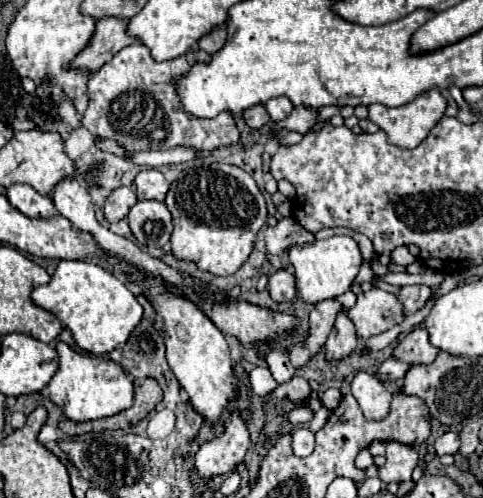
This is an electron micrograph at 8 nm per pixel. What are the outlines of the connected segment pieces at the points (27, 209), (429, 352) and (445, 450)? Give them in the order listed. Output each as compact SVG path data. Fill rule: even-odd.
M11 184L5 188L5 198L17 208L21 214L29 218L51 218L55 216L55 208L49 196L41 196L27 184Z
M417 326L413 332L409 332L393 350L393 356L407 364L431 364L437 354L439 350L429 342L429 332L423 326Z
M445 432L441 438L437 438L435 442L435 452L437 456L445 456L445 454L457 454L459 450L459 436L455 432Z

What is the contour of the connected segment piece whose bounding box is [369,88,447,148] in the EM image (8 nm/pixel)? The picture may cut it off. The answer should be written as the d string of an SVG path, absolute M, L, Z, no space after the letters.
M431 88L423 94L419 94L409 104L403 104L397 108L389 108L383 104L371 104L369 120L375 122L383 132L387 132L391 144L397 144L401 148L417 148L427 138L427 134L433 130L433 126L445 116L445 108L447 108L447 100L441 96L441 92L437 88Z

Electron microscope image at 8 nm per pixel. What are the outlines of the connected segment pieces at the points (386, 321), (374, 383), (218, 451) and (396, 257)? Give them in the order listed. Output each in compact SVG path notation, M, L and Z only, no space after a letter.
M379 288L357 294L357 302L347 312L347 316L355 324L357 336L363 340L377 336L405 320L403 304L399 302L399 298Z
M357 372L351 382L351 394L359 402L367 420L381 420L389 412L391 392L369 372Z
M233 414L225 424L225 432L203 444L195 454L195 468L205 478L215 478L233 470L249 448L249 430L239 414Z
M401 246L401 248L395 248L393 250L393 254L391 254L391 260L395 262L395 264L401 264L401 266L409 266L409 264L413 264L417 258L407 250L407 246Z

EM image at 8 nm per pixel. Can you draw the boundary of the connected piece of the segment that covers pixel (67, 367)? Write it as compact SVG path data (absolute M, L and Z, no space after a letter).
M57 342L55 350L59 352L59 370L51 378L47 388L49 388L49 398L63 408L69 420L85 422L85 420L107 418L133 406L133 396L135 396L133 382L121 368L121 364L109 358L75 352L65 342Z

